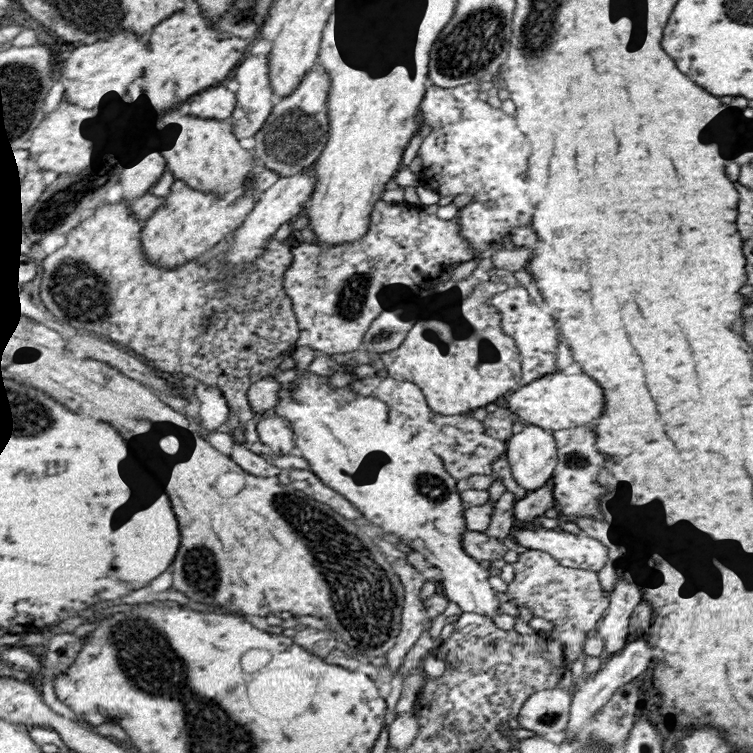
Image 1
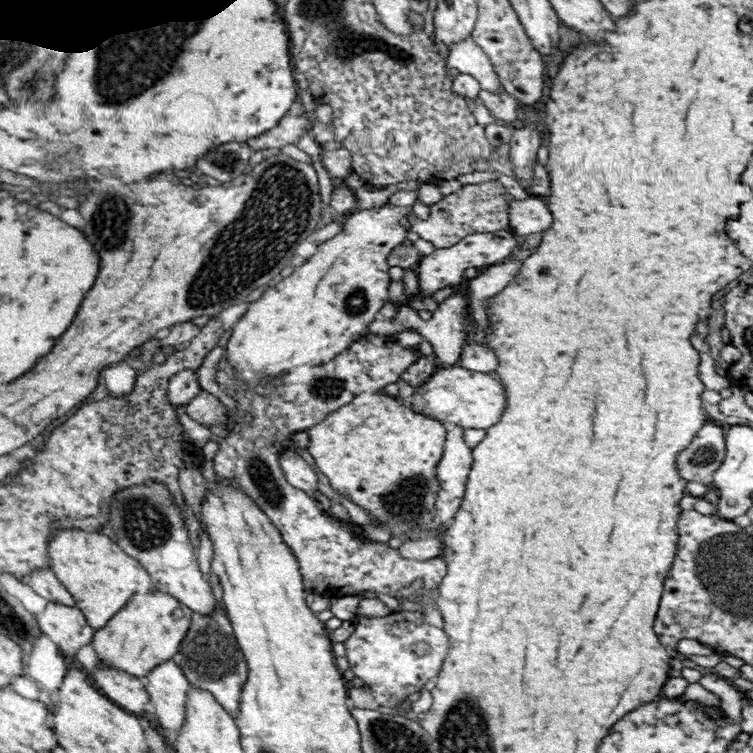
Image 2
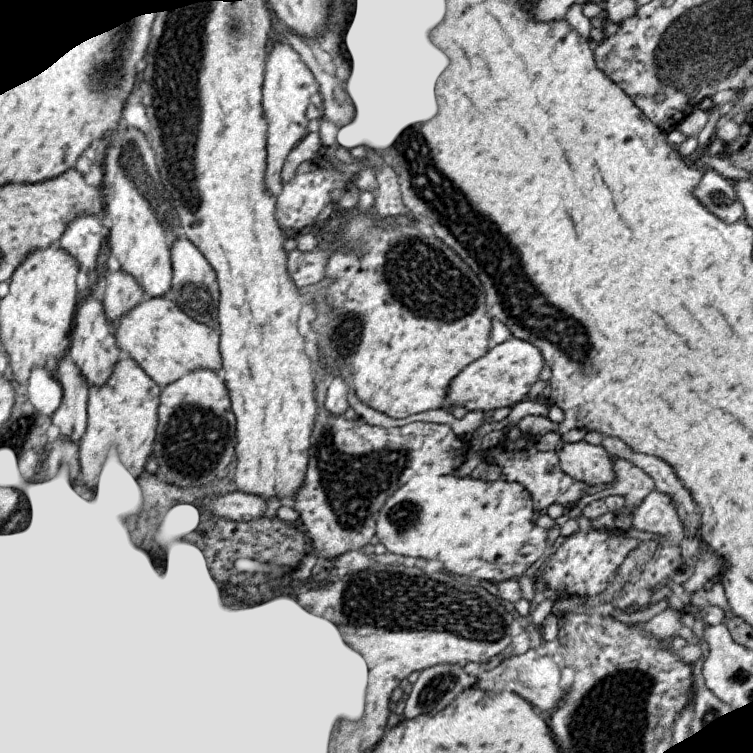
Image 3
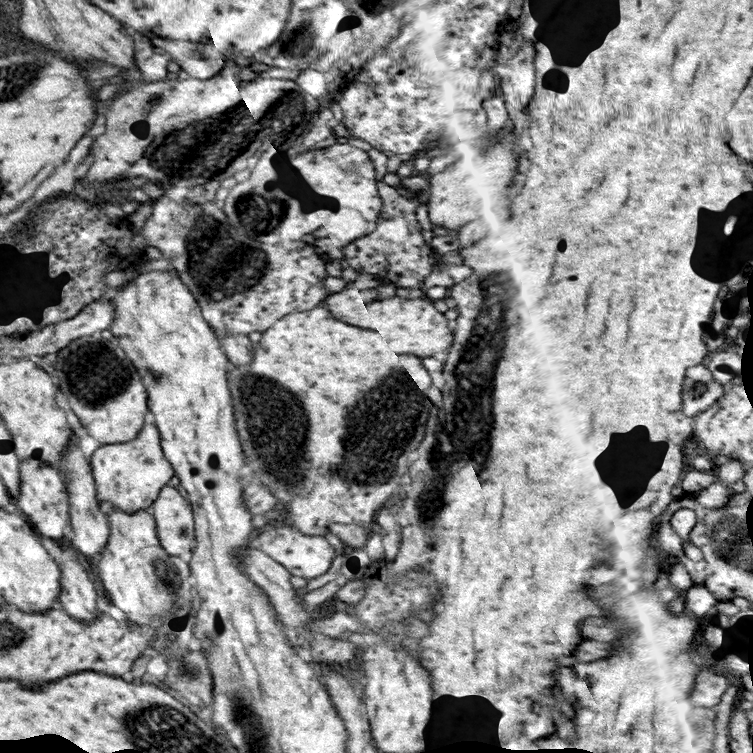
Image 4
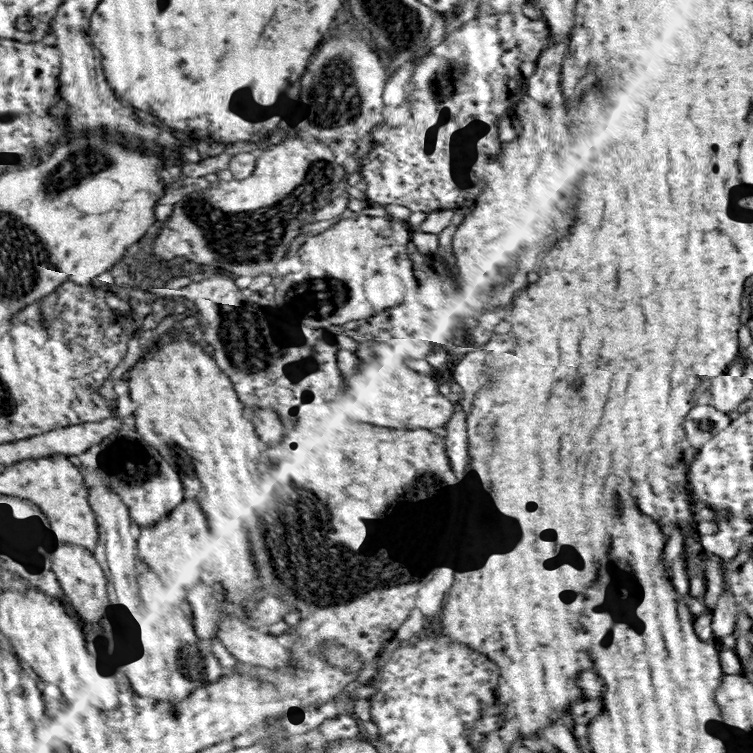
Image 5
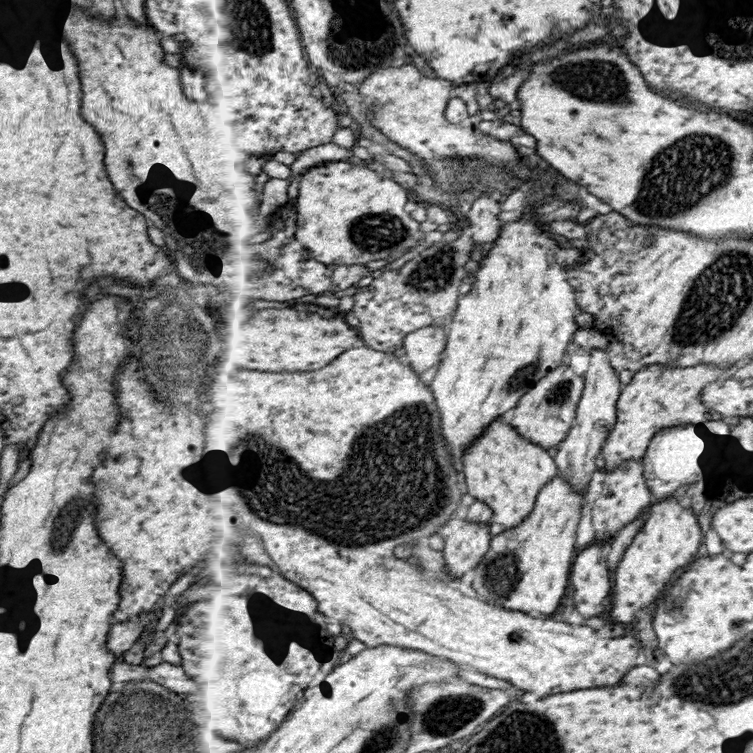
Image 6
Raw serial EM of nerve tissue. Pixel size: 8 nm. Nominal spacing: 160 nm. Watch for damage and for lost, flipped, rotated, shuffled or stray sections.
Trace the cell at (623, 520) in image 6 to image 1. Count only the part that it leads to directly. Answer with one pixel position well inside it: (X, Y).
(218, 103)

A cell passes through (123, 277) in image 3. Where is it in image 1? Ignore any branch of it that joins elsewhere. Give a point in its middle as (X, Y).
(255, 97)

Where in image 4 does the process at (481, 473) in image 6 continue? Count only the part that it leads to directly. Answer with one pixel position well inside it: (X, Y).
(127, 477)

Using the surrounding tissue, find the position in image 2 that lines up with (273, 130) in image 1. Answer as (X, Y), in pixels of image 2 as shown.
(199, 676)

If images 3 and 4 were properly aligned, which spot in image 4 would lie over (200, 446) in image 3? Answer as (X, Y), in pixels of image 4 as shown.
(102, 377)

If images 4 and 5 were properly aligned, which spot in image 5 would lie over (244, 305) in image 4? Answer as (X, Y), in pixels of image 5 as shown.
(276, 394)

